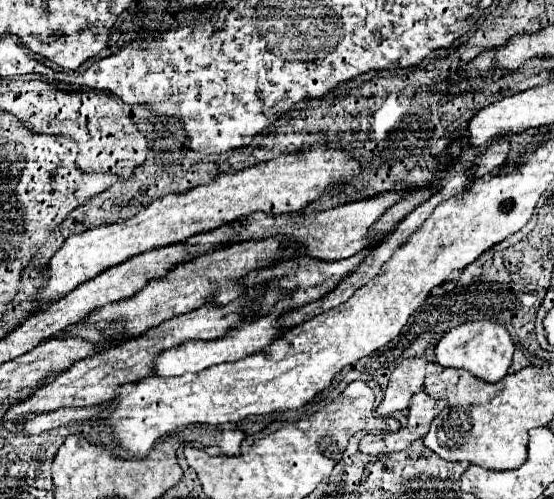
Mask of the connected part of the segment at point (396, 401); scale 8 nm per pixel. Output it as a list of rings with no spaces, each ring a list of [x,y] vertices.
[[[424,358],[402,360],[390,374],[390,382],[384,400],[378,406],[380,416],[390,416],[394,412],[408,410],[412,394],[424,390],[424,378],[428,373],[442,373],[444,368],[436,362],[426,362]]]

